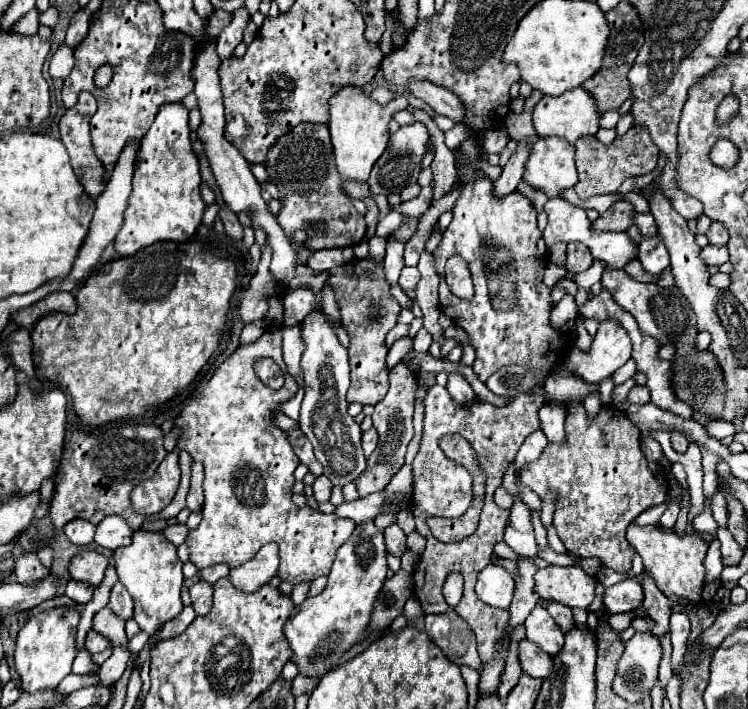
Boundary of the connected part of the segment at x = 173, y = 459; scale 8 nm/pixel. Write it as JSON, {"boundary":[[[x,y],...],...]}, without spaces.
{"boundary":[[[170,451],[156,469],[156,475],[132,491],[132,505],[138,513],[152,515],[162,511],[178,487],[178,451]]]}

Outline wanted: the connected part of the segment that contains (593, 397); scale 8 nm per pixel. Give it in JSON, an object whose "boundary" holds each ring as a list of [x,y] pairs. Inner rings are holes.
{"boundary":[[[596,391],[596,393],[586,395],[586,399],[584,399],[584,407],[586,407],[586,411],[588,411],[588,417],[594,417],[594,415],[600,411],[600,407],[602,407],[600,393]]]}

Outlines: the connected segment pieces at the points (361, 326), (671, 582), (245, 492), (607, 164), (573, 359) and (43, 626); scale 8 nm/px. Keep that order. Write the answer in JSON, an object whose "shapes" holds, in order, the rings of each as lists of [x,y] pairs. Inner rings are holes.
{"shapes":[[[[358,259],[354,263],[336,267],[330,271],[330,285],[336,293],[336,301],[340,307],[342,325],[350,335],[350,369],[352,369],[352,383],[346,393],[348,403],[362,403],[362,405],[376,405],[384,399],[388,391],[388,367],[386,367],[386,333],[398,321],[398,307],[390,295],[390,283],[384,277],[382,265],[374,265],[368,259]],[[374,311],[378,311],[380,321],[372,321]]],[[[632,523],[626,529],[626,537],[628,537],[628,543],[642,557],[644,567],[656,581],[658,589],[666,593],[666,597],[670,599],[686,597],[690,601],[700,599],[700,591],[704,585],[704,575],[706,575],[702,561],[708,551],[708,543],[700,535],[680,535],[674,529],[662,529],[658,525],[640,527]]],[[[280,325],[268,327],[262,337],[254,343],[240,345],[224,363],[218,365],[212,379],[204,387],[202,395],[188,407],[180,411],[174,419],[174,429],[178,431],[176,449],[186,449],[194,461],[204,465],[204,507],[202,507],[202,523],[188,533],[186,545],[190,549],[190,561],[198,567],[210,567],[214,563],[228,563],[232,567],[240,567],[250,561],[262,545],[278,543],[280,547],[280,569],[278,575],[284,581],[300,583],[312,581],[320,575],[328,575],[330,565],[334,561],[336,549],[352,535],[354,523],[340,519],[336,513],[322,515],[318,509],[305,506],[296,507],[290,501],[292,485],[294,485],[294,469],[298,467],[300,459],[296,457],[294,449],[288,443],[286,433],[276,427],[274,413],[280,411],[280,405],[286,403],[298,391],[298,384],[294,377],[286,371],[282,359],[282,335]],[[262,357],[270,357],[284,373],[284,387],[270,389],[266,387],[258,375],[254,373],[254,363]]],[[[634,125],[626,135],[616,137],[610,145],[602,145],[594,135],[586,135],[576,141],[576,169],[578,169],[578,183],[574,191],[580,199],[588,199],[592,195],[614,193],[622,185],[626,177],[646,175],[656,169],[658,161],[658,147],[650,139],[650,131],[644,125]]],[[[608,317],[598,325],[588,355],[575,354],[575,348],[569,348],[564,367],[588,383],[600,383],[630,359],[632,341],[626,329],[614,317]]],[[[52,607],[32,615],[16,637],[14,665],[20,675],[22,691],[34,693],[38,689],[54,689],[70,671],[76,657],[76,629],[80,611],[76,607]]]]}

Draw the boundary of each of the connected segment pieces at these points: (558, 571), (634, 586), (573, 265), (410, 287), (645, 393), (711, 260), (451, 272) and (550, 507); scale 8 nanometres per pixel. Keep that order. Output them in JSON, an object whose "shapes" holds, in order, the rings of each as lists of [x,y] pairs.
{"shapes":[[[[548,565],[534,575],[540,599],[552,599],[566,607],[588,609],[596,597],[598,577],[588,575],[582,567]]],[[[626,579],[604,591],[604,609],[608,613],[624,613],[642,605],[644,593],[636,579]]],[[[570,241],[568,243],[568,261],[566,261],[566,269],[580,273],[584,269],[588,269],[592,265],[592,255],[590,249],[586,249],[582,243],[578,241]]],[[[404,267],[402,273],[400,273],[400,279],[398,279],[400,287],[402,287],[406,293],[412,293],[418,281],[420,281],[420,273],[418,273],[416,267]]],[[[634,385],[628,393],[628,403],[648,403],[650,401],[650,389],[646,385]]],[[[706,245],[704,249],[700,249],[700,259],[702,259],[706,265],[716,265],[716,267],[720,267],[722,263],[728,261],[728,249],[726,249],[726,247]]],[[[450,257],[446,263],[446,283],[448,287],[462,299],[470,299],[474,295],[474,287],[470,281],[470,271],[462,257]]],[[[544,497],[542,503],[544,503],[544,507],[542,507],[542,513],[540,513],[540,521],[542,521],[544,527],[550,527],[552,515],[554,515],[554,497]]]]}

